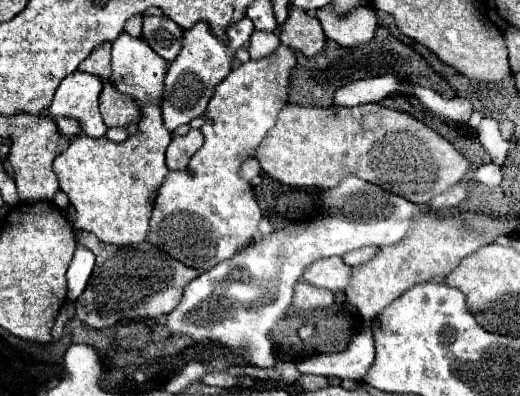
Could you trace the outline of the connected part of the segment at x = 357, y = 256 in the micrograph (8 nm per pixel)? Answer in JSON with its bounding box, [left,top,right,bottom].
[342,247,376,267]

